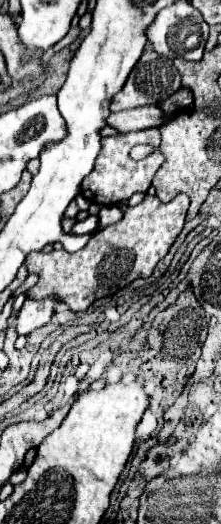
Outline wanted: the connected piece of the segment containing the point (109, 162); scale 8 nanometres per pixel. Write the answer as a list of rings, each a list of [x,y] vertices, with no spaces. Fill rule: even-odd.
[[[150,128],[142,131],[132,131],[132,133],[120,133],[120,135],[114,135],[114,137],[104,137],[100,143],[102,143],[100,155],[96,157],[96,165],[94,165],[92,173],[82,183],[82,195],[90,203],[116,205],[120,201],[130,199],[134,193],[146,193],[150,183],[152,183],[154,173],[164,163],[164,155],[158,151],[158,145],[160,145],[159,129]],[[140,143],[150,143],[150,145],[156,147],[156,151],[150,157],[142,159],[142,161],[132,161],[130,159],[130,149],[134,145],[140,145]]]

